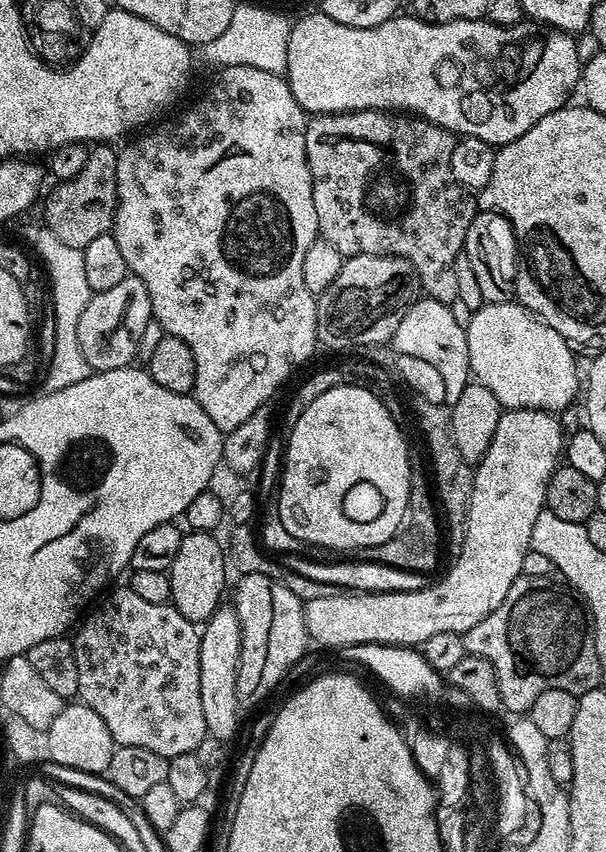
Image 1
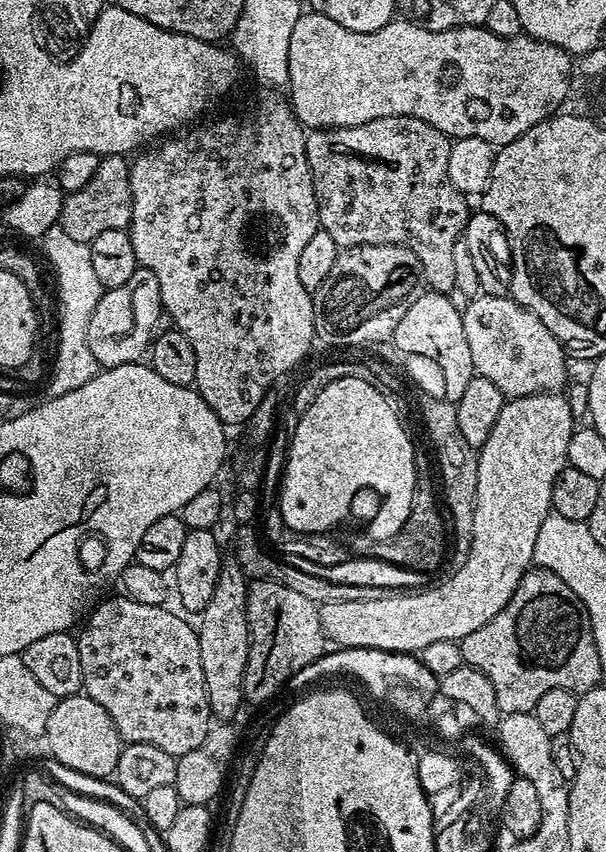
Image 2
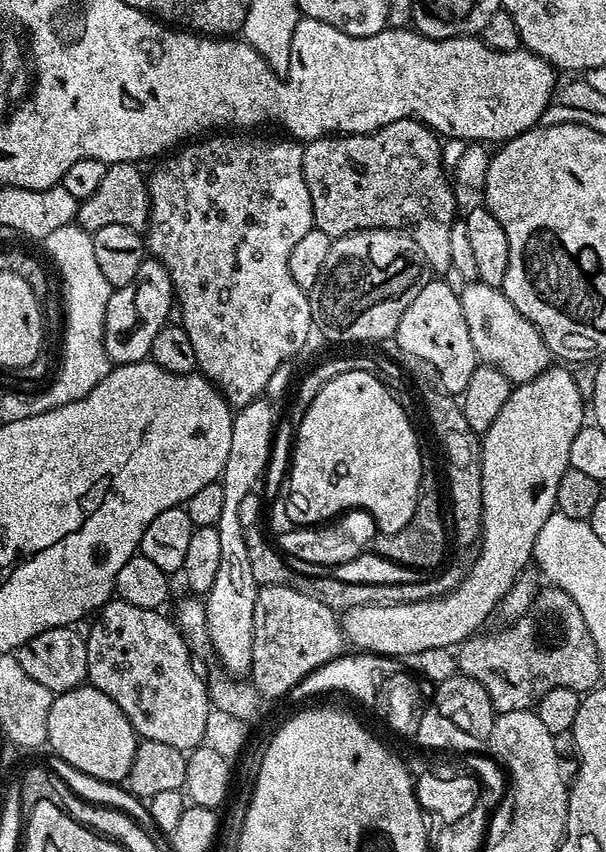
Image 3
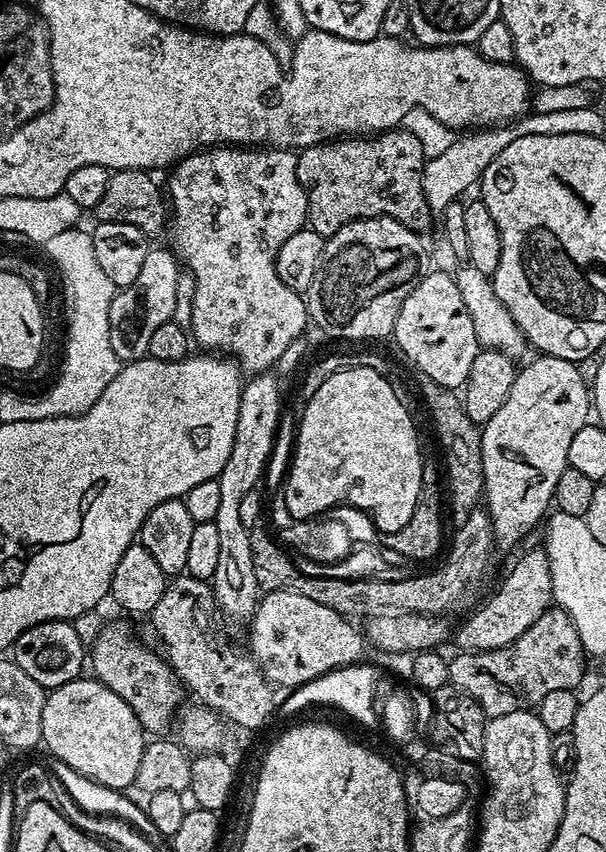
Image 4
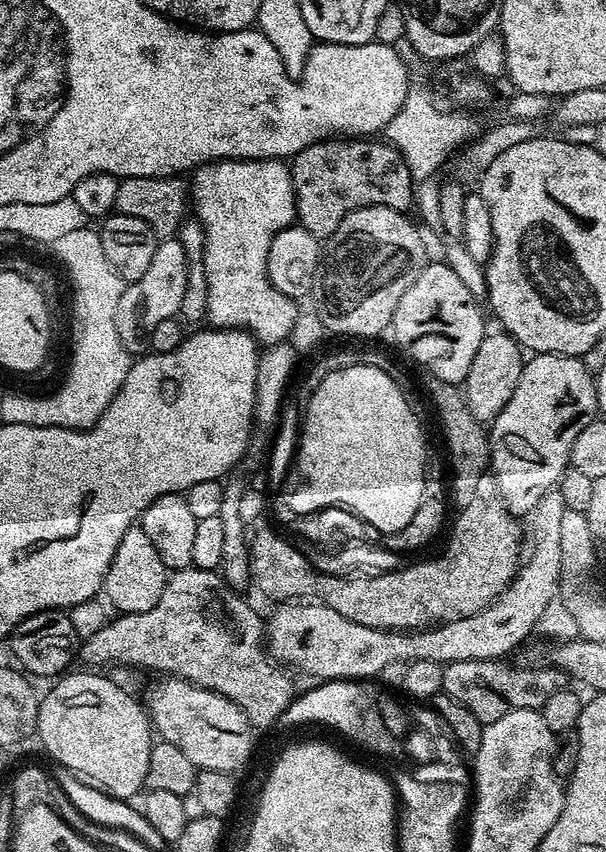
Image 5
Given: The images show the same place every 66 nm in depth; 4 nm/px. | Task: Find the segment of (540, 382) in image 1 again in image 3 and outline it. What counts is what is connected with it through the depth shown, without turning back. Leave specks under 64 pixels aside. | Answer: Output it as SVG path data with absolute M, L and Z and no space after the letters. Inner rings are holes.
M468 282L459 293L462 314L466 314L466 330L470 330L470 342L474 342L477 357L483 363L497 368L513 385L525 384L546 371L550 353L540 331L534 327L506 298L500 288L479 282Z

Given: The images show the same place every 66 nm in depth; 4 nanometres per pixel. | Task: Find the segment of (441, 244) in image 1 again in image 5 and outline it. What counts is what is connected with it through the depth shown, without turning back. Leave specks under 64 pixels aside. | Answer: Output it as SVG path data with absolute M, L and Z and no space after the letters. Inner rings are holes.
M329 138L306 146L290 164L292 185L296 191L296 214L301 228L310 230L318 241L325 241L338 230L338 222L348 212L366 206L390 206L408 210L412 204L414 181L400 151L387 142L375 144L372 138Z

